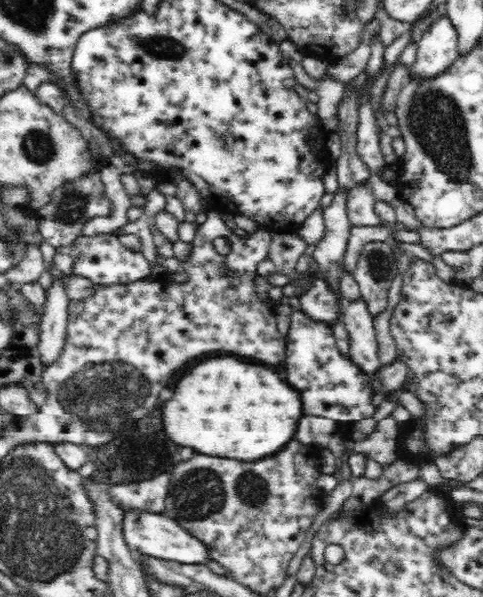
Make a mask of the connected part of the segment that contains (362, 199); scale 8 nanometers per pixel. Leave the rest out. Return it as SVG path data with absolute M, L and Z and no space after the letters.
M368 181L360 184L358 188L354 188L352 192L347 194L345 205L346 216L351 228L354 228L354 226L389 225L380 222L374 212L375 201Z

